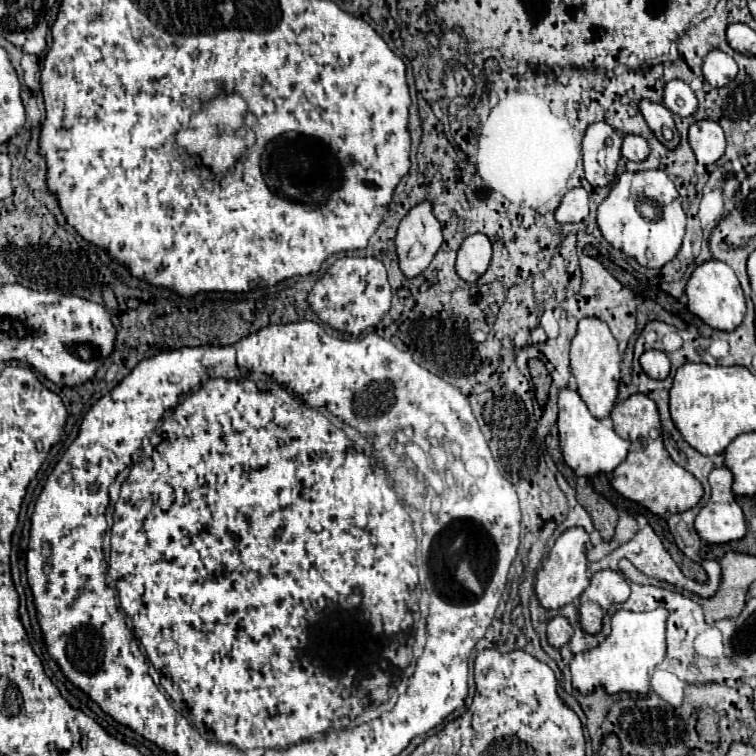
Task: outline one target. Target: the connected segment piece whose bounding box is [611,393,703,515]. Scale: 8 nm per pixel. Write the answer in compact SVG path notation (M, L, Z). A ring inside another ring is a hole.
M631 395L627 401L619 403L611 411L611 419L619 437L631 441L629 455L625 463L621 463L611 477L611 485L615 491L643 507L647 507L655 515L665 513L683 513L699 503L703 497L703 485L689 471L679 467L667 453L661 437L661 423L657 405L647 395Z

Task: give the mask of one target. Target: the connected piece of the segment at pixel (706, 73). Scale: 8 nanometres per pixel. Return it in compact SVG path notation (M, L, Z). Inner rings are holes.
M711 51L703 61L703 77L711 87L725 87L737 75L737 63L723 51Z

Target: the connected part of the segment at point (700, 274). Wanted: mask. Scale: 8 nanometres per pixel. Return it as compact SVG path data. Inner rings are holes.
M707 261L703 265L699 265L691 279L687 281L687 289L685 289L689 301L687 307L693 315L697 315L703 323L707 323L713 329L719 331L733 331L743 323L745 317L745 295L743 289L739 285L737 275L733 273L733 269L727 263L721 261Z

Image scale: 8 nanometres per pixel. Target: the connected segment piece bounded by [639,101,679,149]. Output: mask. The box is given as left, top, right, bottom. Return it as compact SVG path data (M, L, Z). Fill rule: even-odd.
M641 101L639 109L641 109L649 129L653 131L653 135L667 149L675 149L679 145L679 131L675 129L671 111L667 107L663 107L661 103L653 103L653 101Z

